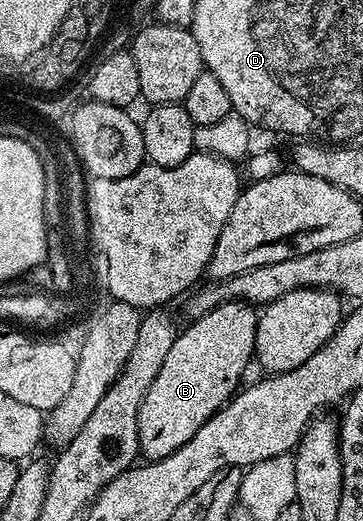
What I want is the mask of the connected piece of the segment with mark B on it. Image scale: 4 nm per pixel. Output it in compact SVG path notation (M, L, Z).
M228 300L209 314L194 317L191 325L180 331L139 407L139 451L148 461L165 458L185 446L209 422L211 415L239 391L247 367L253 364L258 321L259 312L252 305L242 300Z

